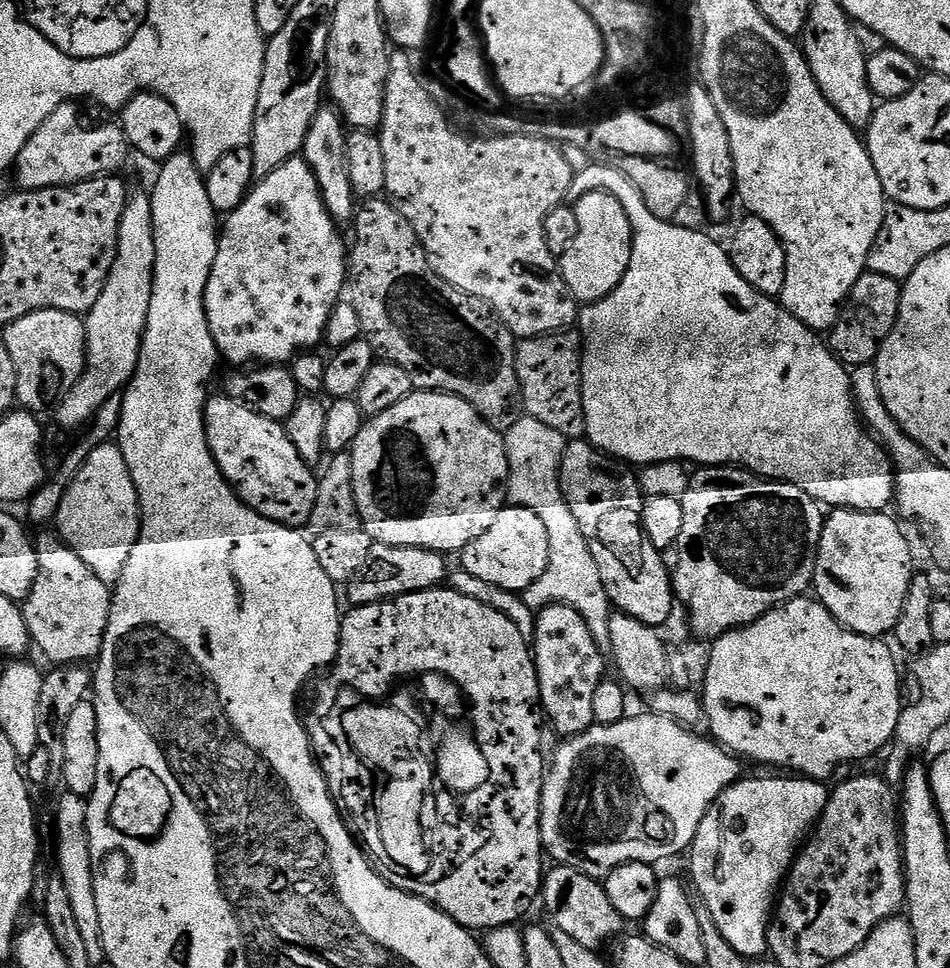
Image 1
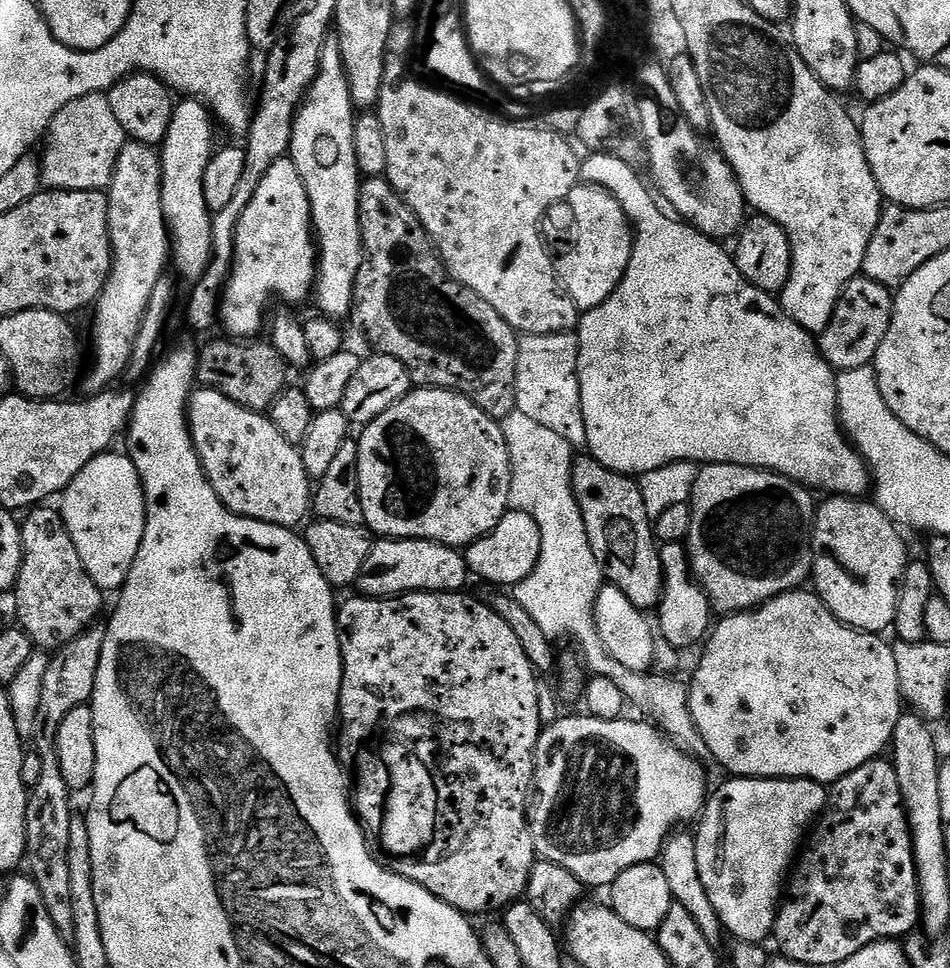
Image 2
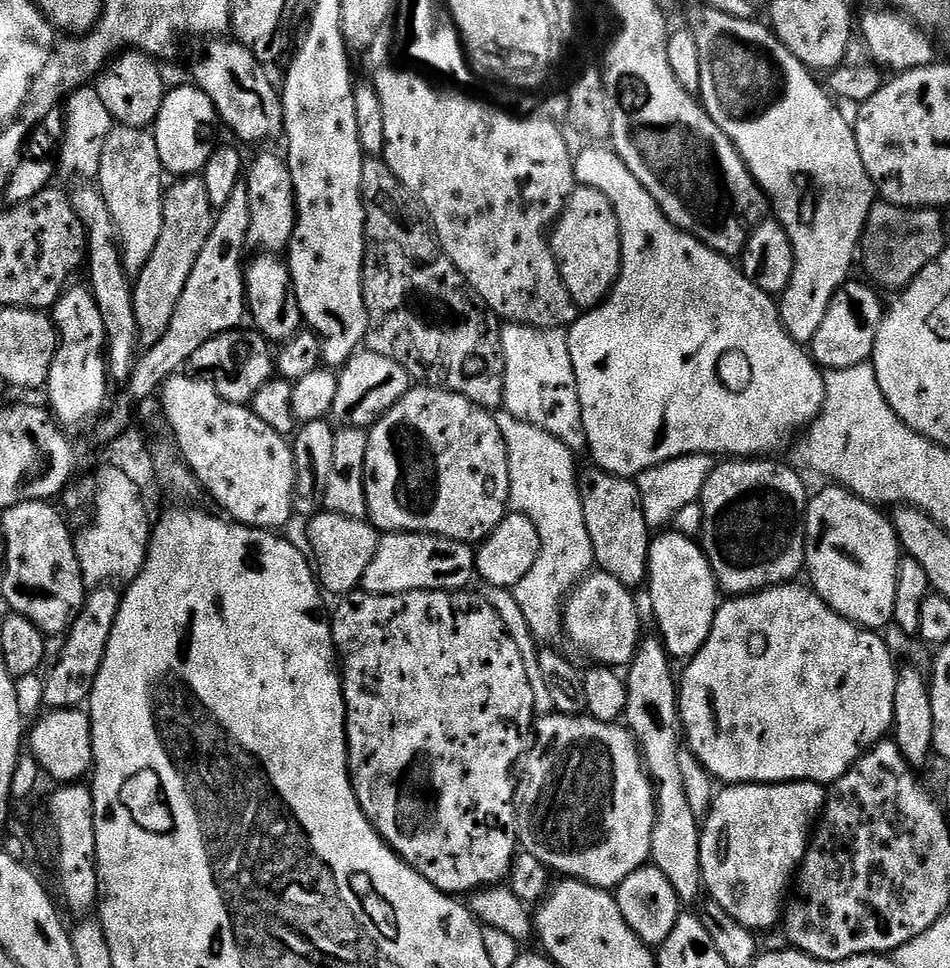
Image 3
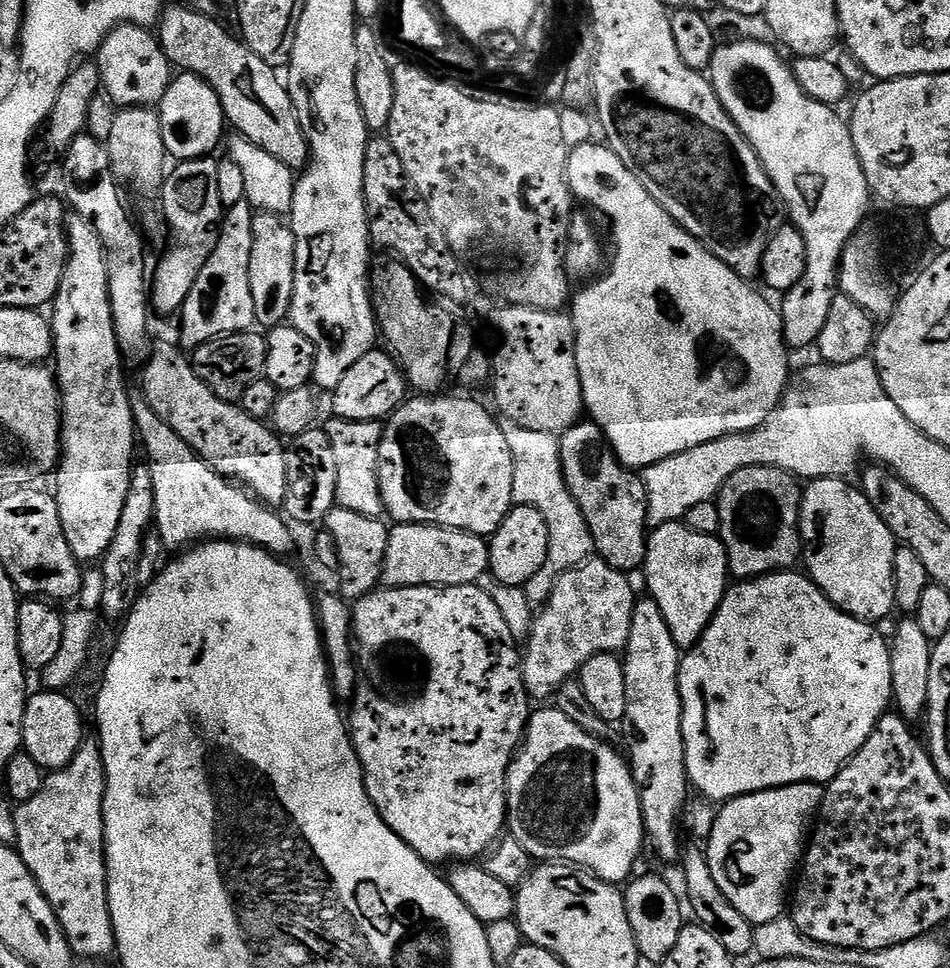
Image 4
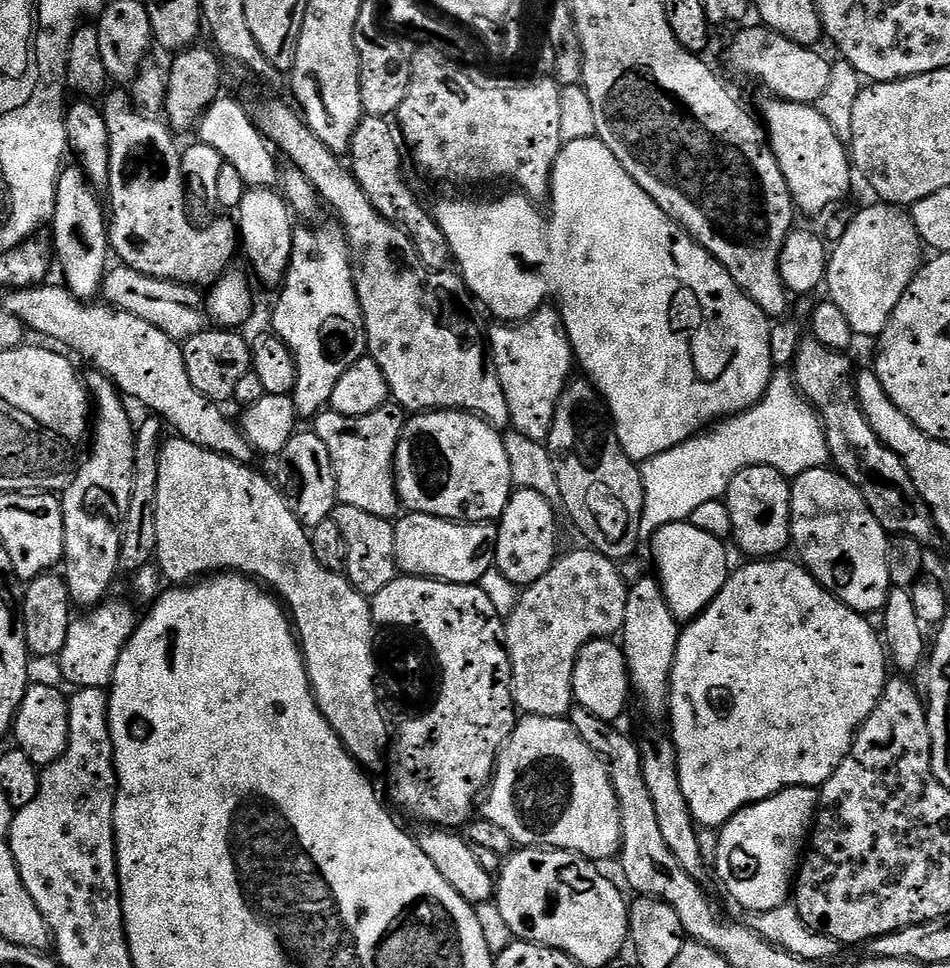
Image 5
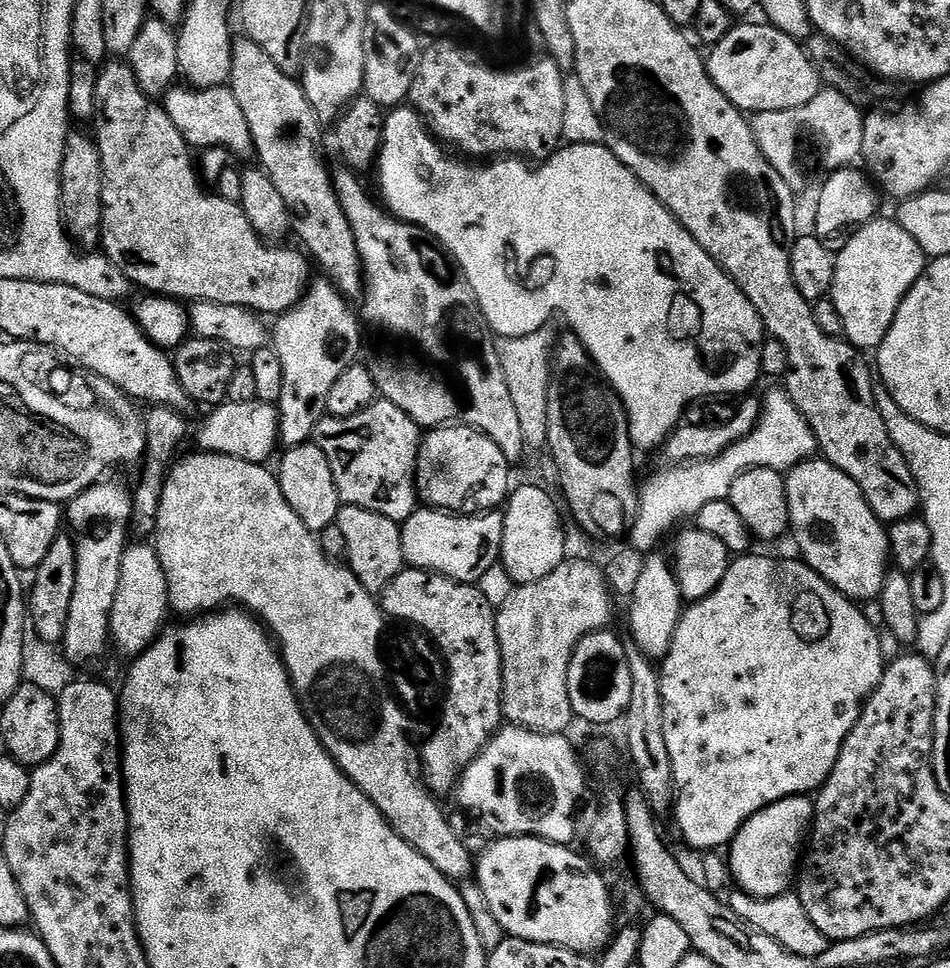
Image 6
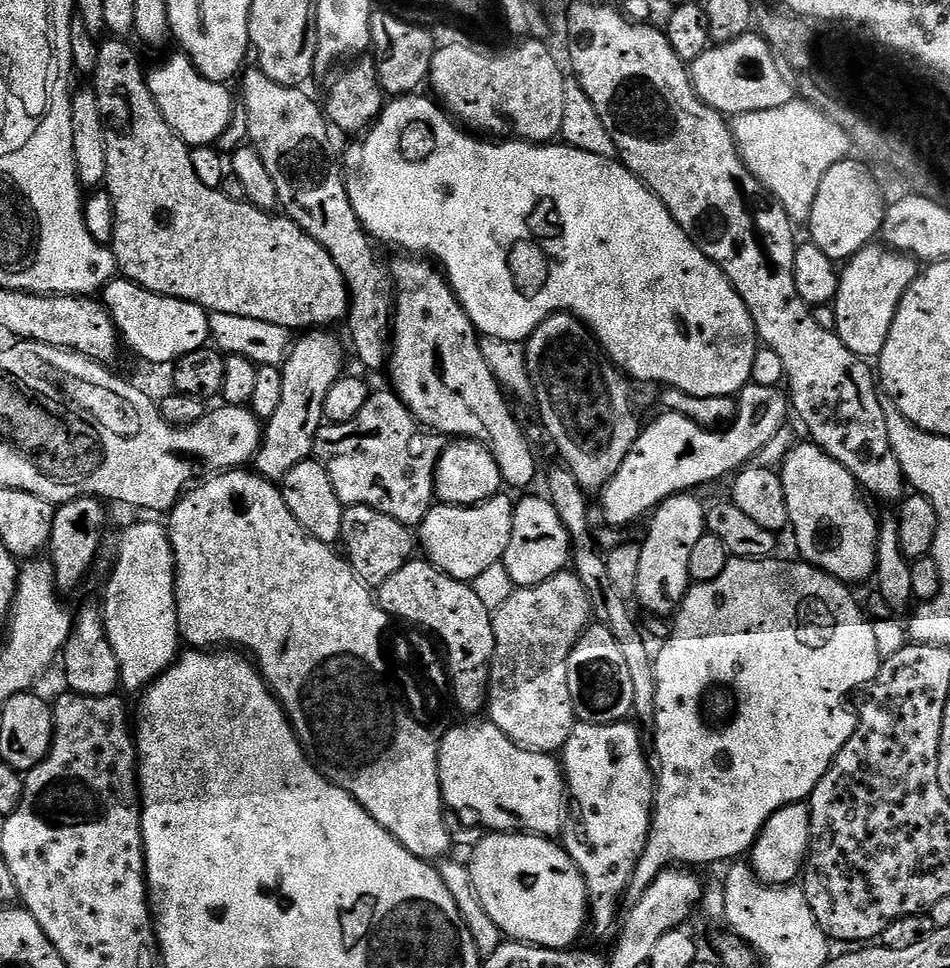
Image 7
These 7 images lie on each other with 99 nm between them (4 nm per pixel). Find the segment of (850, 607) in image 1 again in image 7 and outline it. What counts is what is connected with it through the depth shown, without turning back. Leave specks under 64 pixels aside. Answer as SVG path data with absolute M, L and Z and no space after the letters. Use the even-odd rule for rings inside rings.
M811 442L797 443L784 460L779 473L786 490L790 532L796 535L796 548L804 555L801 557L849 586L857 586L863 580L871 581L876 571L878 519L868 509L869 501L862 495L862 489L854 477L838 462L834 462L834 458L827 456L817 444Z

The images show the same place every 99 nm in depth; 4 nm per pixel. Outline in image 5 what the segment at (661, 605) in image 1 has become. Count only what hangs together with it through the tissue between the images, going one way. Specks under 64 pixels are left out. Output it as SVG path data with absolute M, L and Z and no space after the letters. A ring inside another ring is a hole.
M573 379L564 389L546 447L552 453L562 505L568 511L569 518L576 523L577 530L588 539L585 541L606 558L617 562L635 557L636 543L642 540L640 523L644 509L644 483L637 461L631 460L622 450L616 429L610 423L608 406L591 380Z

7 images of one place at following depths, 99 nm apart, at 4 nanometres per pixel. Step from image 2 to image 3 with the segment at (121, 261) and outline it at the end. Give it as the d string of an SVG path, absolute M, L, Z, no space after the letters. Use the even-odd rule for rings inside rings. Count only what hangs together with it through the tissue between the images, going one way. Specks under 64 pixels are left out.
M116 126L105 143L98 189L106 200L110 217L120 235L123 263L129 277L136 278L149 262L162 233L166 173L158 158L158 142L151 131Z

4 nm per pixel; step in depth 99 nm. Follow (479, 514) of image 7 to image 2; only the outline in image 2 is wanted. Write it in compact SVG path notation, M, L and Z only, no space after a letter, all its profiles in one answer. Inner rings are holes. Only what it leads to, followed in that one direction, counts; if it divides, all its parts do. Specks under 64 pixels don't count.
M380 538L373 543L355 587L369 598L391 598L406 592L460 592L467 580L468 561L465 553L455 547L436 540Z

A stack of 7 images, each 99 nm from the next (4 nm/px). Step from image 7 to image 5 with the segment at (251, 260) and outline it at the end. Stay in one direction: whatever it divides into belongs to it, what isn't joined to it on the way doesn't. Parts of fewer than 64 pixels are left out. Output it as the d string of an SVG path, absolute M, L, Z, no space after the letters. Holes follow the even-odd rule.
M109 91L102 100L102 111L105 118L106 130L109 131L109 150L110 150L110 166L109 166L109 182L106 189L108 202L106 198L106 208L110 213L110 223L108 225L108 242L111 251L114 253L121 265L130 270L134 270L138 276L149 276L158 280L173 280L176 284L186 284L189 286L211 286L216 281L221 280L223 276L233 267L232 259L235 258L236 252L238 256L238 228L235 223L232 224L228 220L216 220L213 224L208 224L205 228L199 228L198 225L192 224L193 217L190 215L188 201L186 199L185 175L181 168L181 149L176 149L174 133L163 119L153 118L151 115L145 114L132 103L131 95L127 91L115 92Z

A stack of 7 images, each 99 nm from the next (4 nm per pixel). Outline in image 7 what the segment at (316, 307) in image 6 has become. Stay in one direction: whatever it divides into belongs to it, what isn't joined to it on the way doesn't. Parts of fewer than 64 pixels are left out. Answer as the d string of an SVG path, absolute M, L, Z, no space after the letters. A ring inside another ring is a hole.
M308 330L303 333L304 336L293 343L288 359L284 361L282 365L282 399L278 406L278 410L274 410L274 414L269 418L262 428L262 435L260 437L260 449L256 452L254 457L254 465L256 464L255 471L259 475L263 476L265 480L271 480L273 482L283 481L286 474L290 474L290 470L294 470L294 466L298 466L298 462L309 459L315 453L316 450L316 435L318 430L325 423L324 419L324 407L326 406L326 394L330 394L330 386L334 386L334 382L340 379L342 373L345 371L344 368L344 348L340 345L340 340L336 336L331 336L328 330Z

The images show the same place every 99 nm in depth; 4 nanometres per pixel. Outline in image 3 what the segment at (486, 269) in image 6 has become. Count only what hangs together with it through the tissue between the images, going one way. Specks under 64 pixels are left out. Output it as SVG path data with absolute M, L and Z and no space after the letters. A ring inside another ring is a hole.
M585 147L584 153L575 157L574 167L576 179L581 185L601 191L612 203L621 230L620 275L611 292L595 308L589 308L583 314L577 315L572 327L567 329L570 358L574 362L578 398L582 406L582 426L586 426L587 451L592 452L593 458L596 459L593 460L595 467L615 476L635 478L640 473L679 456L707 454L713 458L760 458L765 454L772 454L775 448L782 447L791 438L792 432L798 431L799 428L807 429L824 409L824 372L784 329L777 301L767 292L758 290L758 286L754 286L754 282L750 282L750 278L746 278L737 265L736 268L732 265L735 263L729 257L719 256L708 248L704 241L697 240L689 232L675 228L664 217L664 211L660 209L655 198L645 190L642 182L638 182L638 178L634 178L634 174L630 174L630 170L626 170L622 158L618 158L618 154L611 147Z

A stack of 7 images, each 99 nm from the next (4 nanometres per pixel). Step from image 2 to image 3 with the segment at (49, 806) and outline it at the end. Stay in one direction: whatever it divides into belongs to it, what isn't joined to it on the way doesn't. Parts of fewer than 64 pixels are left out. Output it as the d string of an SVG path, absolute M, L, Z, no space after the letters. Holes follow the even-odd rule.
M116 586L94 588L85 595L82 610L66 633L68 641L65 642L56 665L47 669L44 679L45 709L80 708L87 705L98 678L98 670L102 666L102 658L106 654L106 646L110 642L110 634L114 630L114 622L118 618L121 595L121 589Z

